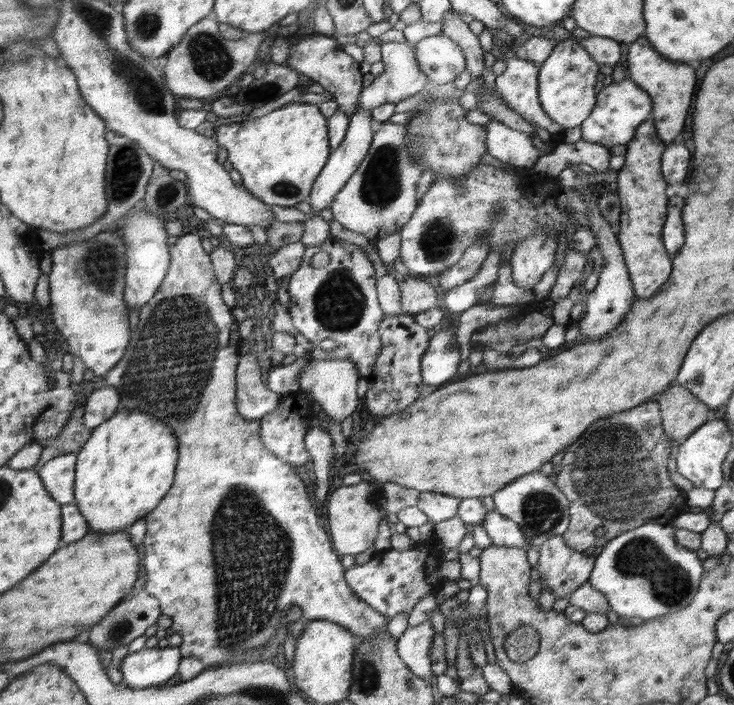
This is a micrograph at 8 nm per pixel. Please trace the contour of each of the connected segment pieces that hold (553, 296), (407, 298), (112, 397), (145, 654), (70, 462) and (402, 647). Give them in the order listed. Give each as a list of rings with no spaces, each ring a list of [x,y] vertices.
[[[570,239],[567,241],[568,246],[566,246],[566,252],[564,252],[564,260],[562,260],[559,269],[557,282],[552,286],[552,291],[548,296],[554,302],[558,302],[558,300],[569,295],[588,260],[587,254],[574,250],[569,246]]]
[[[420,277],[398,280],[401,293],[401,312],[416,316],[437,306],[435,286],[424,282]]]
[[[89,385],[84,402],[84,426],[92,430],[108,418],[112,418],[120,409],[118,398],[118,391],[112,386],[106,385],[95,389]]]
[[[159,646],[144,647],[136,652],[128,652],[120,665],[122,681],[130,685],[130,687],[156,687],[168,682],[174,674],[177,674],[181,660],[182,656],[179,646],[168,646],[163,649]]]
[[[66,453],[49,460],[38,471],[44,486],[58,502],[68,504],[75,500],[75,469],[78,454]]]
[[[430,619],[408,629],[397,640],[400,658],[420,678],[431,681],[434,672],[431,668],[431,648],[434,639],[434,627]]]

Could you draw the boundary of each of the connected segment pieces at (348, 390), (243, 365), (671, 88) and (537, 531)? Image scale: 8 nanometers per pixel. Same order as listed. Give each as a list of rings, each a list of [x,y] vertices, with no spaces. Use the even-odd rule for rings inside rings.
[[[306,358],[306,367],[298,376],[297,384],[300,390],[310,392],[314,401],[320,404],[329,419],[338,423],[348,416],[352,416],[358,406],[357,387],[361,380],[360,371],[356,363],[350,359],[322,359]]]
[[[254,353],[240,358],[236,375],[236,406],[244,420],[259,420],[278,407],[282,397],[268,390],[262,382],[260,366]]]
[[[646,35],[638,37],[634,42],[630,43],[628,48],[628,76],[636,85],[640,85],[642,89],[648,91],[652,97],[652,113],[650,118],[654,120],[658,135],[664,142],[672,143],[672,140],[680,134],[684,118],[688,114],[692,96],[694,96],[694,86],[698,82],[696,78],[696,70],[688,64],[680,64],[680,62],[670,62],[659,53],[651,42],[648,41]]]
[[[540,472],[524,474],[524,478],[516,478],[514,482],[496,491],[492,495],[492,502],[493,510],[516,522],[527,540],[539,547],[550,538],[563,535],[566,528],[569,528],[571,514],[568,514],[568,498],[564,498],[564,494],[556,488],[553,476],[548,478]]]

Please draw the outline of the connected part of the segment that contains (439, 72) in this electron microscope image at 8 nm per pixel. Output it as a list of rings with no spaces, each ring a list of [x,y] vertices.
[[[442,33],[422,38],[413,49],[420,71],[427,76],[427,80],[438,84],[452,83],[465,69],[466,58],[462,48]]]

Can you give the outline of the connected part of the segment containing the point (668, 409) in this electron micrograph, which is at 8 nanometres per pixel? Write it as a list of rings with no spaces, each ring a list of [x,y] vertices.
[[[672,384],[656,397],[663,428],[676,441],[686,441],[711,419],[712,410],[687,388]]]

